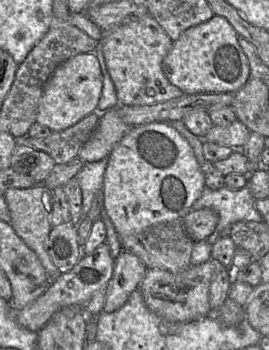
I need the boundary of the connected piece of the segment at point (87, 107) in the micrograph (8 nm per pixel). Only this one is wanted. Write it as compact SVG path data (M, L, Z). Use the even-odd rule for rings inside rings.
M94 52L78 54L61 63L52 73L39 101L36 123L63 131L82 120L97 106L102 93L102 73Z

